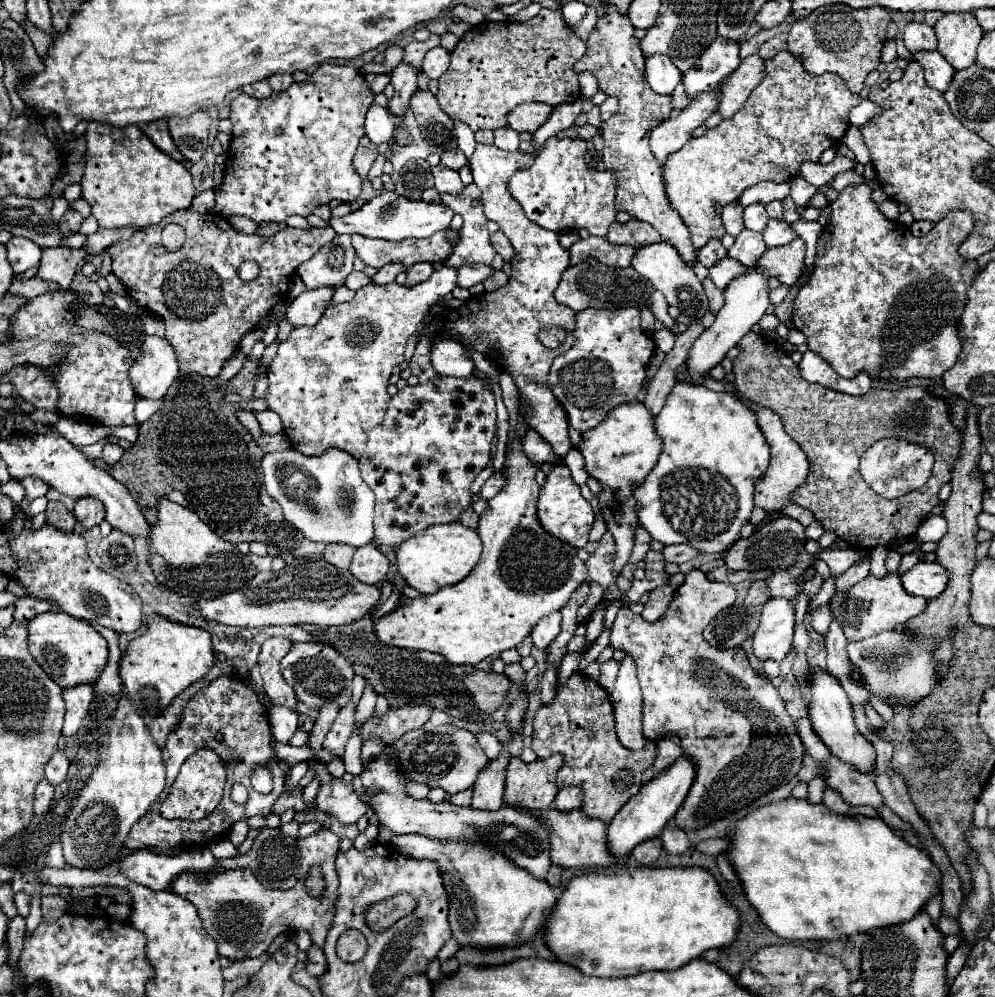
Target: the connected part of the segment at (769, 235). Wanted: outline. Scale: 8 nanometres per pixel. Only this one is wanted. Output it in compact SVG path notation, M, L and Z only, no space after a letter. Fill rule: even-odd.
M769 219L767 227L765 227L765 233L763 233L763 239L765 239L767 247L777 247L777 245L791 243L795 237L797 237L797 233L787 221L773 221L773 219Z

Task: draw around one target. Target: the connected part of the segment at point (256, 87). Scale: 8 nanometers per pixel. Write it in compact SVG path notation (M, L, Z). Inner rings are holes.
M261 79L261 81L255 81L251 85L245 85L241 91L251 97L259 97L259 99L265 99L265 97L269 97L273 93L273 89L267 83L267 79Z

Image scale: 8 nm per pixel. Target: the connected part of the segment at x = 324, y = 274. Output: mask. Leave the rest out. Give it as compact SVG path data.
M337 235L329 245L321 247L309 261L299 265L297 273L307 289L337 289L353 271L353 259L355 249L351 245L351 235Z

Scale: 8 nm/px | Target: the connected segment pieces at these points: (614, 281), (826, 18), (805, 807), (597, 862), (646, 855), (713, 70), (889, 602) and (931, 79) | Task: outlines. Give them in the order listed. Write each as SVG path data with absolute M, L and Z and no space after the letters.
M583 261L579 265L569 267L563 273L563 277L561 277L561 281L559 281L559 285L557 285L557 289L555 289L553 295L555 295L557 303L567 305L573 311L581 311L581 309L587 309L587 307L617 309L617 307L629 307L629 305L643 309L645 305L649 305L649 309L653 311L653 315L657 319L661 319L667 329L673 329L673 325L675 325L675 319L671 319L671 315L667 313L667 301L665 301L665 297L657 289L653 289L649 285L649 281L645 281L645 277L641 277L631 267L621 269L621 267L607 267L607 265L601 265L601 263L591 265L591 263Z
M837 3L823 5L821 9L809 13L805 19L793 23L787 37L787 49L803 63L803 67L811 75L821 75L825 71L839 73L847 81L849 89L853 93L859 93L869 71L877 69L881 61L881 49L887 41L889 23L891 17L881 7L853 9L849 5Z
M793 797L745 815L731 833L727 853L749 903L773 933L791 941L835 941L843 935L869 933L911 921L941 885L939 867L931 857L895 835L879 817L841 815L829 811L823 803L813 805Z
M545 809L545 811L533 811L533 815L549 831L553 865L583 869L583 867L607 867L611 863L617 863L617 859L611 857L607 851L607 825L603 821L587 817L581 809L565 813L559 809Z
M649 839L649 841L643 841L641 845L637 845L631 855L637 861L637 865L651 865L659 859L661 849L663 849L661 839Z
M717 37L713 45L709 45L709 49L699 57L697 65L683 75L687 97L695 99L699 93L717 89L739 63L739 45L733 41L721 41L721 37Z
M897 567L891 569L891 573L885 579L865 577L857 585L853 585L845 595L835 595L831 599L831 611L835 619L841 623L847 641L861 641L867 637L873 637L881 631L891 631L903 625L905 621L921 615L927 607L927 601L921 597L911 597L905 593L899 575L895 573Z
M921 51L921 53L915 53L913 59L921 63L921 67L925 71L925 81L929 87L937 89L939 93L945 93L949 89L955 69L945 61L945 57L941 57L941 53Z

